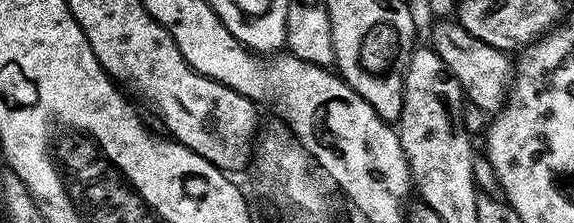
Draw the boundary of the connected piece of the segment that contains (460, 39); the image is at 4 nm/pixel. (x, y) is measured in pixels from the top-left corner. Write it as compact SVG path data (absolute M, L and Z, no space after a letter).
M437 20L432 29L431 48L442 59L444 68L464 90L464 96L472 101L477 110L485 115L495 115L504 107L508 99L508 90L512 88L514 76L514 61L509 54L502 49L495 49L482 39L474 39L453 20Z

